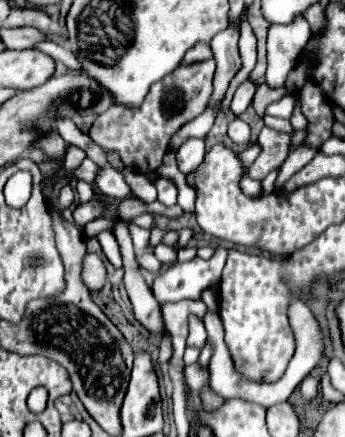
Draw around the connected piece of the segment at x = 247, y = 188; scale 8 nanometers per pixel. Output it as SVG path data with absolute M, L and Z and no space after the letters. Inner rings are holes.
M243 175L243 177L241 177L241 191L243 191L245 195L249 195L249 197L255 197L255 195L259 195L259 191L261 191L261 183L259 183L259 181L253 181L249 175Z

